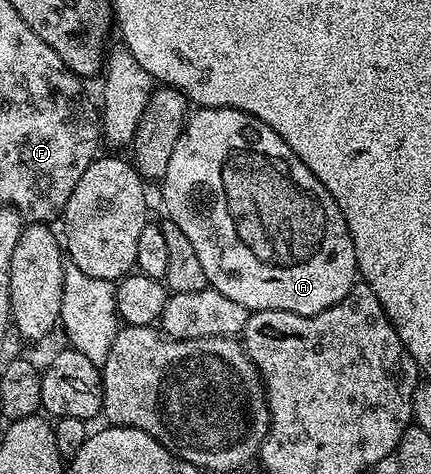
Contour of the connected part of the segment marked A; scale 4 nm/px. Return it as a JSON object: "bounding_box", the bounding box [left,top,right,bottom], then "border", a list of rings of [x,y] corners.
{"bounding_box":[161,107,359,316],"border":[[[196,107],[188,115],[181,138],[177,138],[177,146],[173,146],[173,158],[169,158],[169,170],[165,170],[161,187],[165,197],[166,215],[174,224],[181,226],[185,238],[189,238],[197,259],[205,270],[208,285],[225,294],[225,298],[233,298],[233,302],[241,302],[241,306],[245,306],[251,312],[285,310],[302,316],[321,314],[321,310],[329,310],[329,306],[341,302],[341,298],[345,298],[345,294],[349,294],[349,290],[357,282],[359,267],[353,238],[331,192],[325,190],[325,186],[321,186],[313,170],[309,170],[309,166],[305,166],[305,162],[301,162],[301,158],[297,158],[297,154],[289,150],[286,142],[272,128],[265,126],[265,122],[261,122],[256,116],[250,116],[248,112],[242,112],[239,108]]]}

